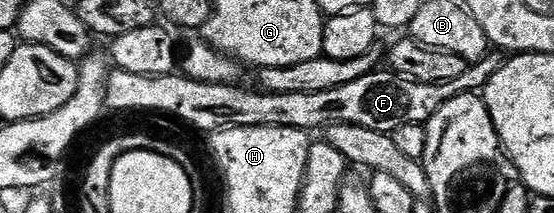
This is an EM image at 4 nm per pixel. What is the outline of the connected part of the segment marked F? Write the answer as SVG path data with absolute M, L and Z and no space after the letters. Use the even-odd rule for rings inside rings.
M490 52L486 58L472 63L459 80L447 80L439 84L423 84L410 78L381 68L367 76L359 76L359 80L351 80L351 84L343 84L339 88L331 88L328 92L271 92L254 88L244 90L241 84L207 84L196 82L193 78L186 78L180 73L164 74L163 76L135 76L135 72L123 72L110 69L109 79L105 85L105 105L112 110L154 110L157 114L178 114L189 126L197 130L234 130L234 128L295 128L306 132L320 131L335 124L359 124L359 128L371 128L375 132L392 134L395 128L403 128L403 124L425 124L447 100L460 94L472 94L484 91L491 76L499 72L503 58L500 53Z

